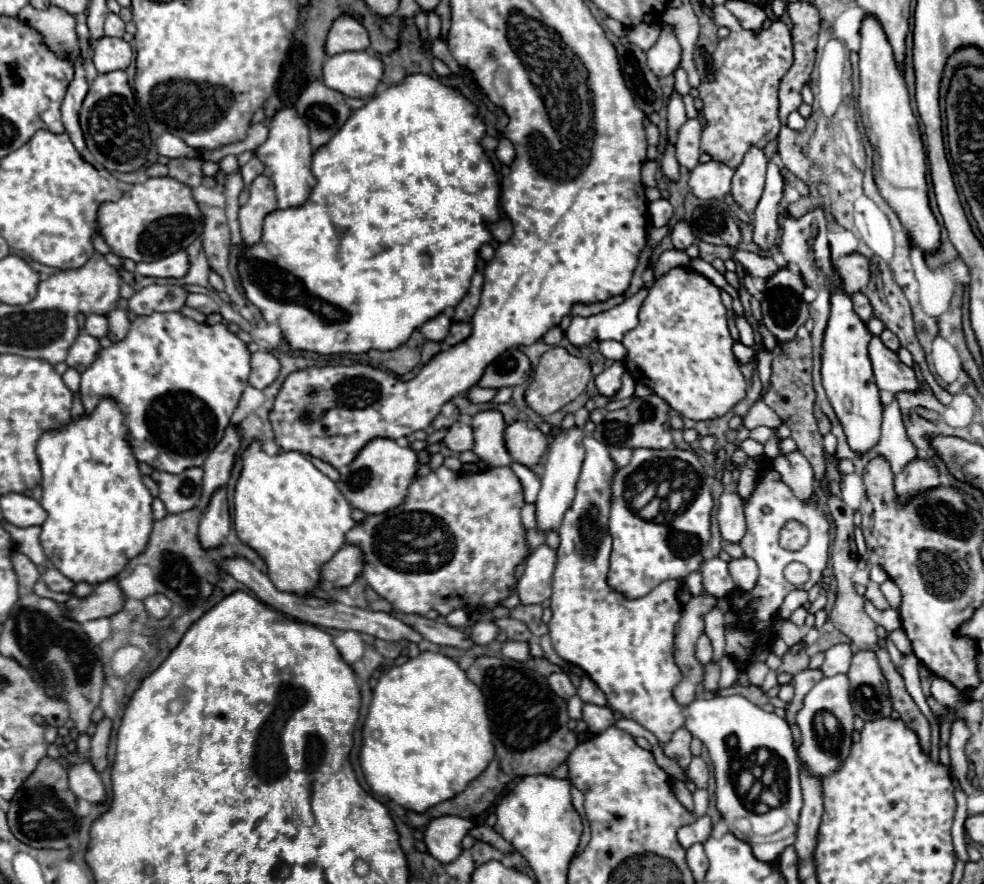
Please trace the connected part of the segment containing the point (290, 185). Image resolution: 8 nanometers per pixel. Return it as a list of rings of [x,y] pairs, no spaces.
[[[286,108],[280,110],[270,122],[268,122],[270,134],[268,140],[256,148],[256,156],[264,162],[264,174],[274,182],[274,190],[276,190],[276,198],[278,198],[278,208],[296,208],[300,204],[304,204],[304,200],[308,200],[316,180],[312,176],[310,164],[312,164],[312,148],[310,148],[310,140],[308,140],[308,126],[302,122],[302,118],[298,118],[296,110]]]

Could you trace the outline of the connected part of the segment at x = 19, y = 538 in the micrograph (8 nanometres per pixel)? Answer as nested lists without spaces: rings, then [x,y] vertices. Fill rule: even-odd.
[[[4,524],[4,526],[12,532],[14,546],[16,546],[20,552],[28,554],[28,556],[30,556],[30,560],[32,560],[36,566],[44,566],[44,564],[48,562],[48,558],[44,556],[42,546],[40,546],[40,542],[38,542],[40,541],[40,526],[32,526],[32,528],[28,528],[26,532],[24,532],[24,530],[20,530],[20,528],[14,528],[14,526],[10,526],[10,524]]]

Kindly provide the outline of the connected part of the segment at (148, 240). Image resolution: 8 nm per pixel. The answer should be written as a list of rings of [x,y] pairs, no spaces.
[[[162,176],[134,184],[118,202],[102,204],[98,226],[112,252],[120,258],[154,262],[178,250],[186,250],[196,238],[200,238],[204,232],[204,218],[192,196],[192,188],[170,176]]]

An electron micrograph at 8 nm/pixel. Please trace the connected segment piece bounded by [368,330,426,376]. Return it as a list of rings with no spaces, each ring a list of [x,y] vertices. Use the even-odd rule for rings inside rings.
[[[416,330],[416,332],[410,336],[410,340],[408,340],[406,344],[402,344],[400,348],[390,350],[390,352],[370,350],[368,356],[370,356],[376,364],[384,366],[386,370],[390,370],[390,372],[402,376],[402,374],[414,370],[414,368],[420,364],[420,350],[422,350],[424,340],[426,340],[426,338]]]

